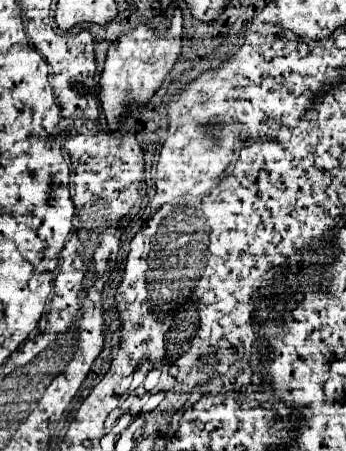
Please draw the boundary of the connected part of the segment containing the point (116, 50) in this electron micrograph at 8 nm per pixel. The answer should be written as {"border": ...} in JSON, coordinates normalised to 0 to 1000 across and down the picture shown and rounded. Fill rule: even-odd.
{"border":[[[399,55],[370,64],[347,86],[324,91],[312,104],[301,157],[289,166],[289,228],[301,255],[312,264],[318,286],[341,286],[341,264],[364,255],[364,242],[382,228],[422,233],[451,197],[468,188],[474,171],[497,153],[520,122],[520,78],[486,60],[480,69],[457,69],[439,55]]]}

